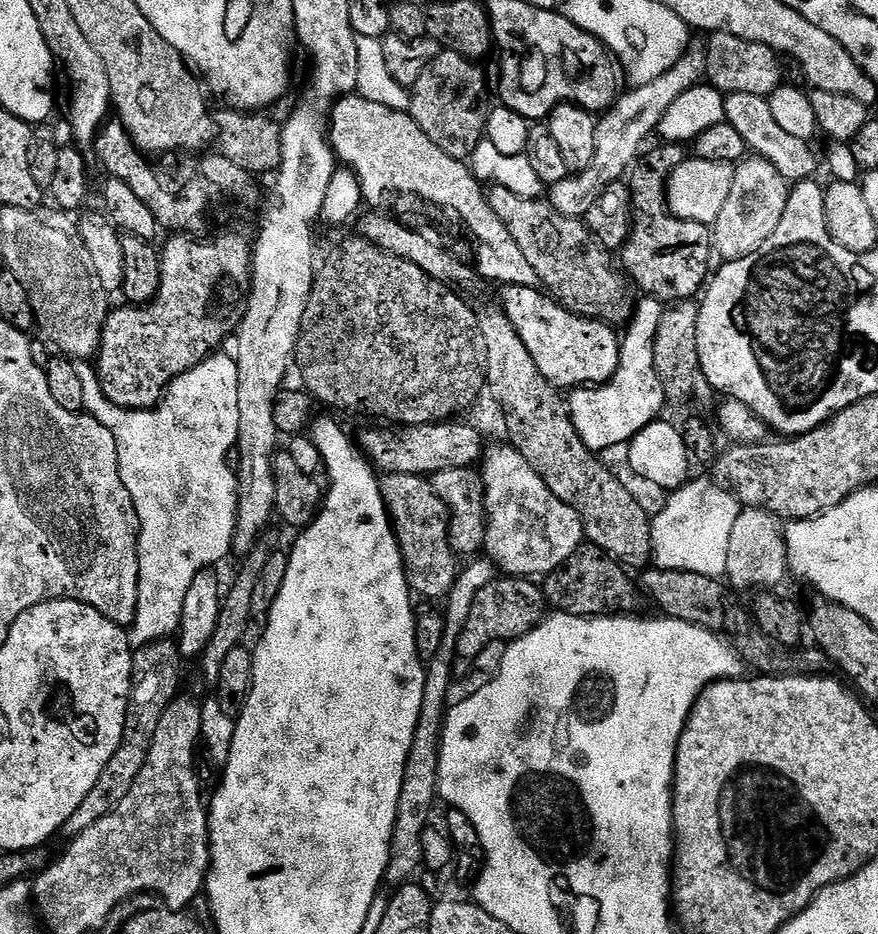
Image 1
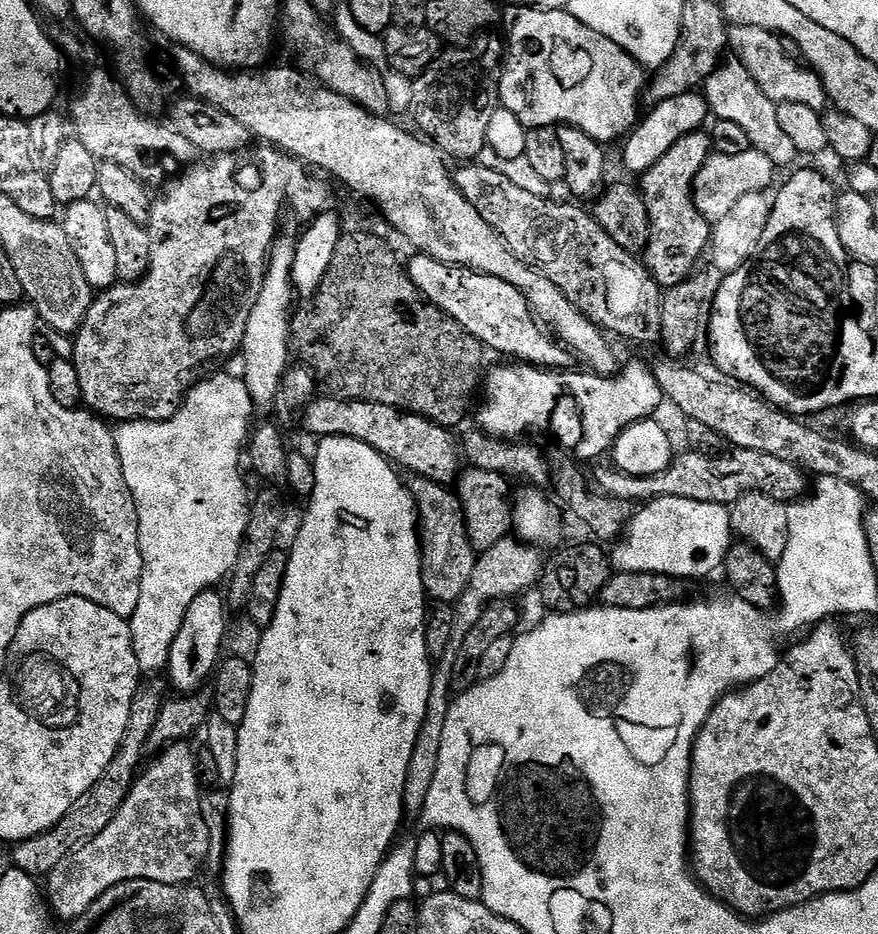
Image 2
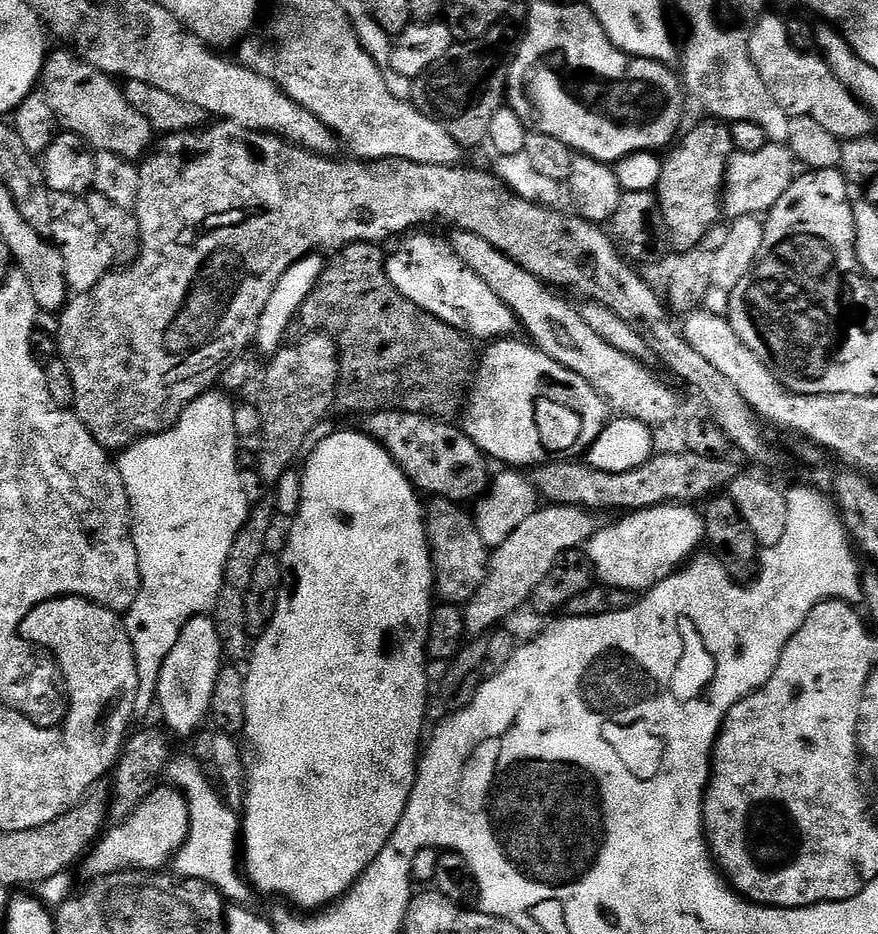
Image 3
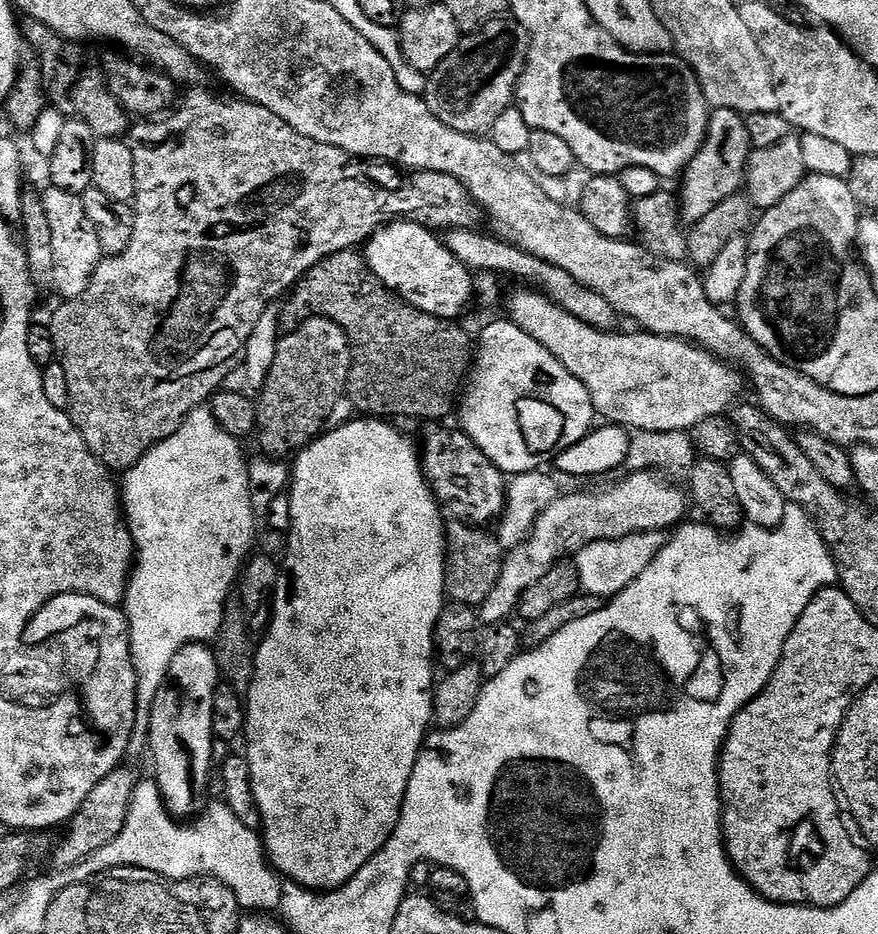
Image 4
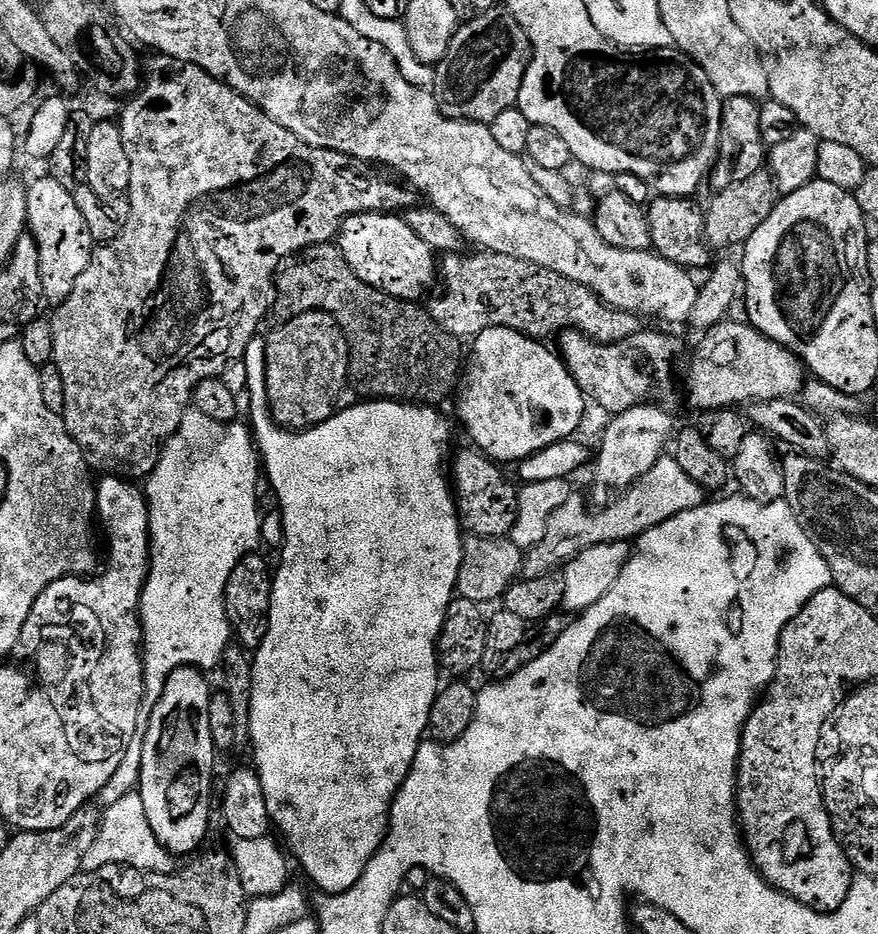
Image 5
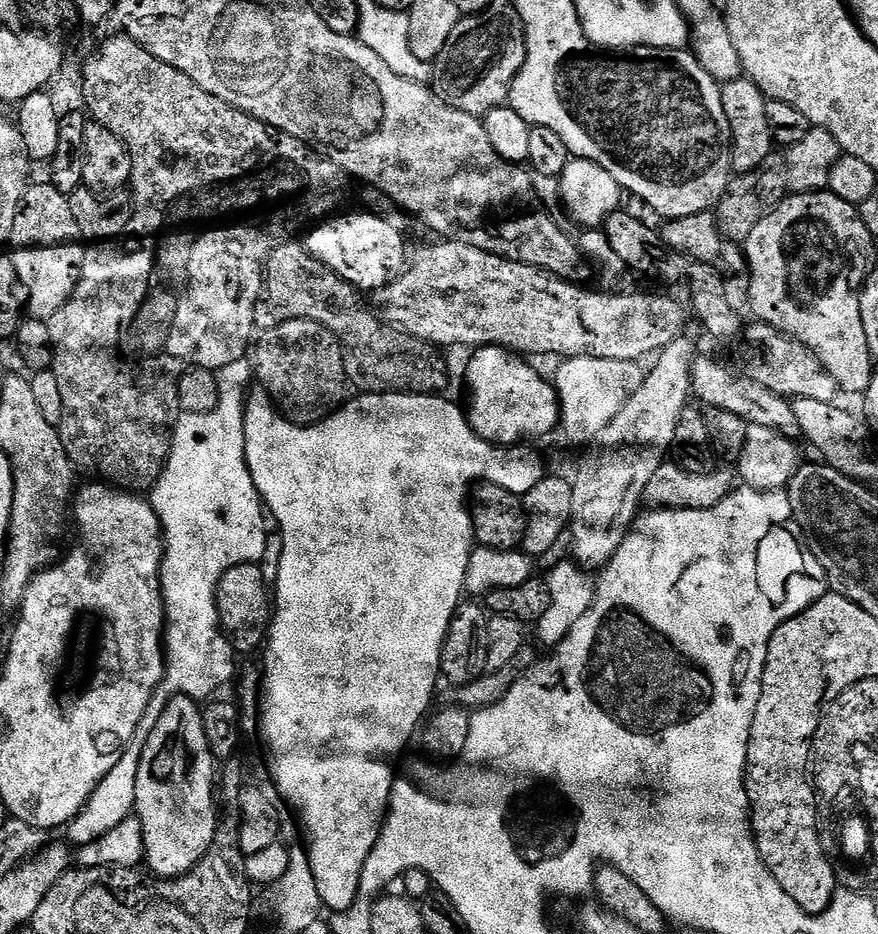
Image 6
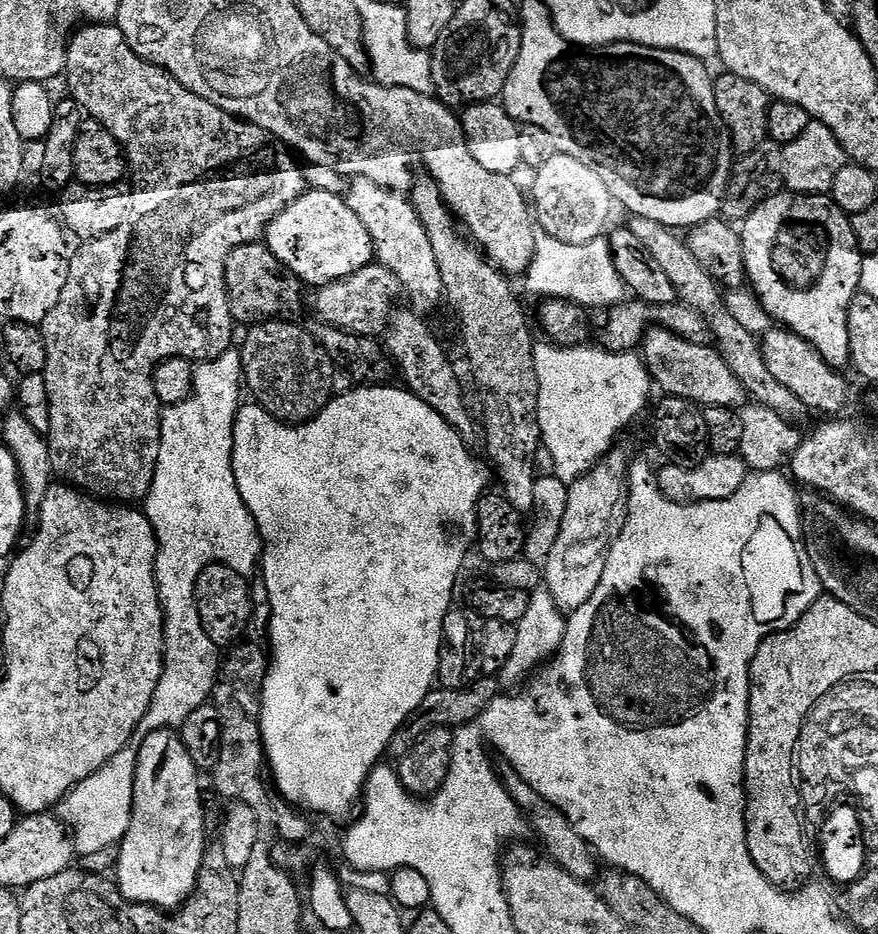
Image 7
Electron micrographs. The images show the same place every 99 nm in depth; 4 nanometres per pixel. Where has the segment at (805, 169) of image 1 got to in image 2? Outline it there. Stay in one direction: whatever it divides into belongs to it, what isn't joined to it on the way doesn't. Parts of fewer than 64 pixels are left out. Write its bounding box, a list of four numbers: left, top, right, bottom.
[702,58,798,166]

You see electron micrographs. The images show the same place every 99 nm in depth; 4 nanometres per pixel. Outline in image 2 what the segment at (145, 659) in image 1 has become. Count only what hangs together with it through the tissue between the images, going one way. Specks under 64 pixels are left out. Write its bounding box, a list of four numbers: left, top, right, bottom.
[11,683,165,878]

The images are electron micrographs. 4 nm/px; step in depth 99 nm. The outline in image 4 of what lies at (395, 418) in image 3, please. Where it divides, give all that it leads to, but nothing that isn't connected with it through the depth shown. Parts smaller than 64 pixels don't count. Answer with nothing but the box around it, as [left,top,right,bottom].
[420,424,508,526]

